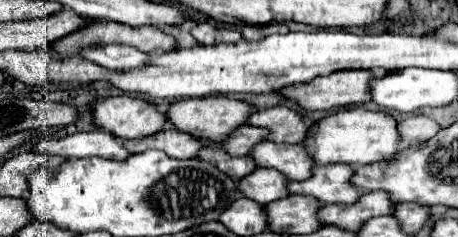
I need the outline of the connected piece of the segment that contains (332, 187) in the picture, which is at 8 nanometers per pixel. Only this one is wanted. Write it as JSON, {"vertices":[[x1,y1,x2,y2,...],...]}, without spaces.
{"vertices":[[314,165,312,177,304,181,288,181,288,193,310,195,322,205,328,203,354,203,362,195,350,183,354,169,350,165]]}

